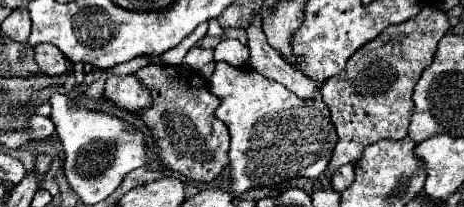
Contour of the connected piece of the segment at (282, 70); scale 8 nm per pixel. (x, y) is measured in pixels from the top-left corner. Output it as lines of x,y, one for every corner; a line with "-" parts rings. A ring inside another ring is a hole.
255,16
253,24
247,28
247,44
249,44
249,58
251,58
251,68
259,74
263,74
269,80
275,80
279,84
283,84
285,88
289,88
295,96
303,96
313,98
313,94
317,92
319,84
311,82
311,78
303,76
303,72
299,72
297,68
291,68
291,64
287,64
277,50
273,50
267,40
265,34
261,32
261,18

